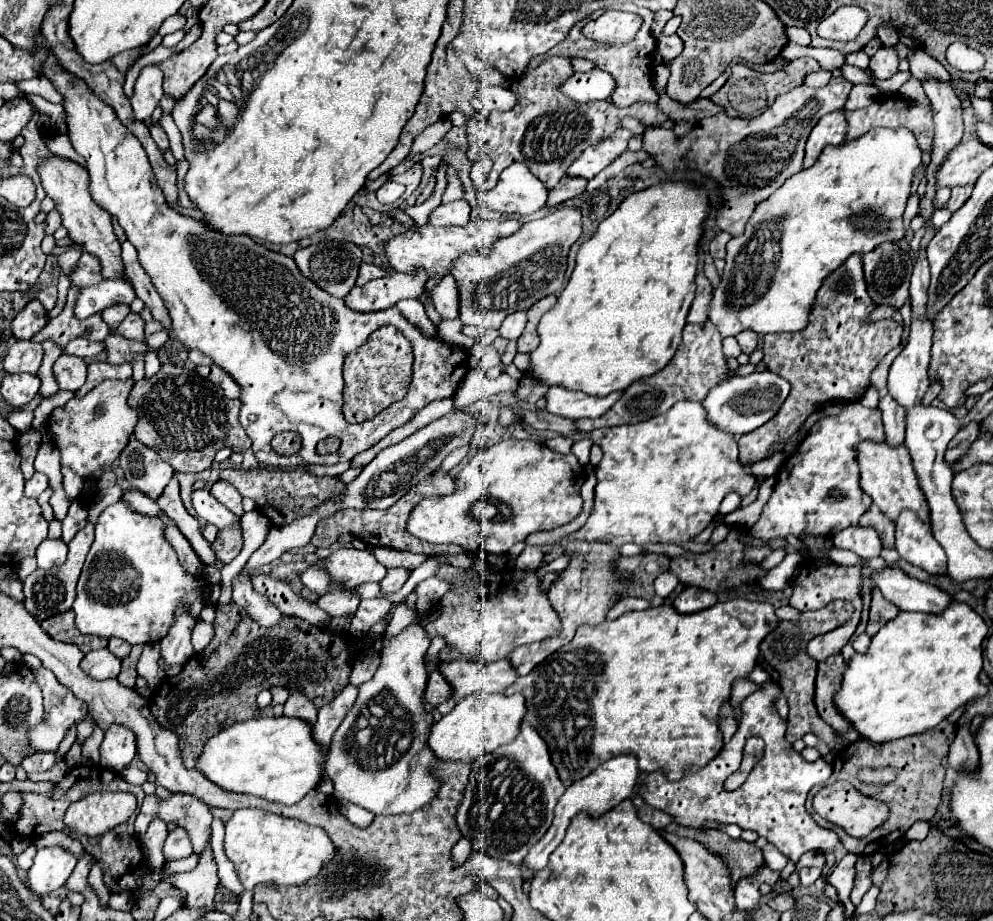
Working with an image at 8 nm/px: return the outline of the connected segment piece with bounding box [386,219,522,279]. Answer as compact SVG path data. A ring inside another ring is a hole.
M478 219L476 223L468 223L464 227L418 227L416 231L406 231L404 235L398 235L386 243L386 255L388 261L396 271L402 273L416 273L416 269L424 269L430 279L450 275L452 261L456 257L462 257L464 253L488 253L492 249L492 243L500 237L510 237L522 227L516 219L502 219L502 221L488 221Z

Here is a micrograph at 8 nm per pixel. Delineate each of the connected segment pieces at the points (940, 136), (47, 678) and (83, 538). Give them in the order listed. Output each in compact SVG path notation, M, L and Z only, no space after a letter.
M924 81L924 91L932 103L932 111L934 111L934 149L932 149L932 159L930 165L926 167L926 195L920 199L920 217L924 219L924 229L934 227L932 225L932 215L936 211L934 207L934 195L936 195L936 169L940 169L940 161L944 157L948 157L948 153L962 141L964 135L964 121L962 121L962 101L954 95L954 91L940 81Z
M44 667L34 671L36 683L44 695L46 717L40 725L30 731L32 745L42 751L56 751L72 725L86 719L88 707L84 701L74 697L58 679Z
M88 521L88 525L68 543L68 559L64 565L60 567L52 567L52 569L36 569L32 575L28 575L24 579L24 607L30 615L34 615L36 619L46 619L52 617L56 613L64 613L72 607L74 595L76 595L76 581L80 575L80 569L84 565L84 559L88 555L88 549L92 545L92 537L94 537L94 523Z

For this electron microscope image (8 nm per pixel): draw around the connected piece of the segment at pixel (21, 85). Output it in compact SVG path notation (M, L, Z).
M38 77L32 81L18 81L16 85L22 93L36 93L36 95L40 95L40 97L44 97L54 104L62 104L62 95L52 87L52 83L46 77Z

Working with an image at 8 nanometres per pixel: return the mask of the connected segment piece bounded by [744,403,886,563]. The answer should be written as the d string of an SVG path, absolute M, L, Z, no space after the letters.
M852 403L838 417L822 417L812 425L808 437L804 437L798 449L782 463L774 493L750 529L750 533L762 541L762 547L746 549L744 561L760 563L770 555L770 541L774 539L786 539L788 535L826 537L858 525L860 517L872 505L872 499L860 489L860 469L856 461L856 445L860 441L886 441L880 409Z

